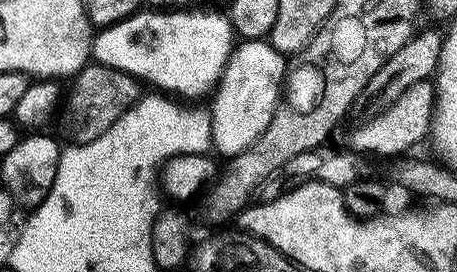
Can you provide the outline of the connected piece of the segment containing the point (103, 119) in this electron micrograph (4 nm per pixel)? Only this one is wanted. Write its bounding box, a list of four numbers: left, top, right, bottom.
[60,63,144,145]

